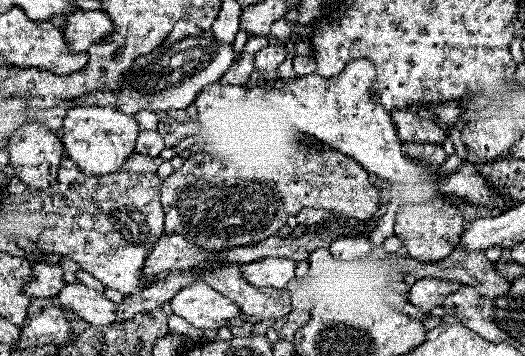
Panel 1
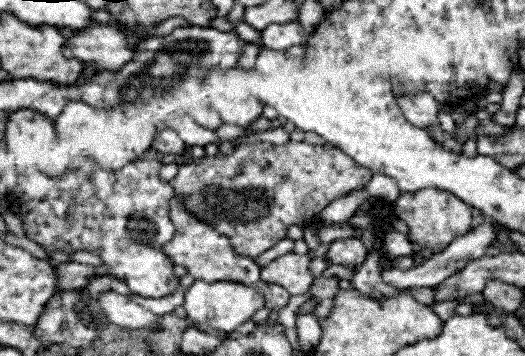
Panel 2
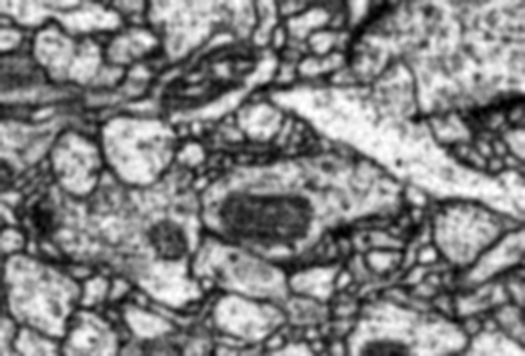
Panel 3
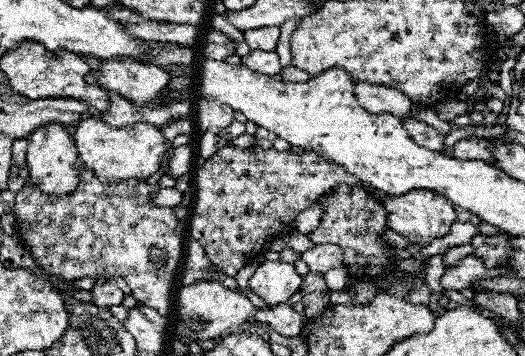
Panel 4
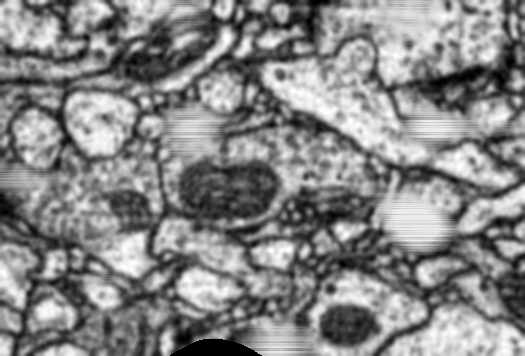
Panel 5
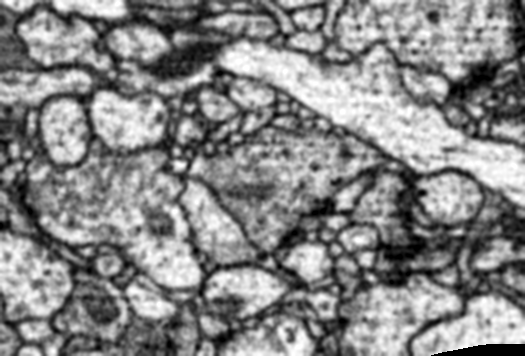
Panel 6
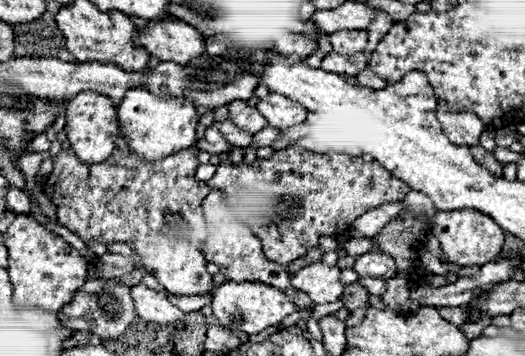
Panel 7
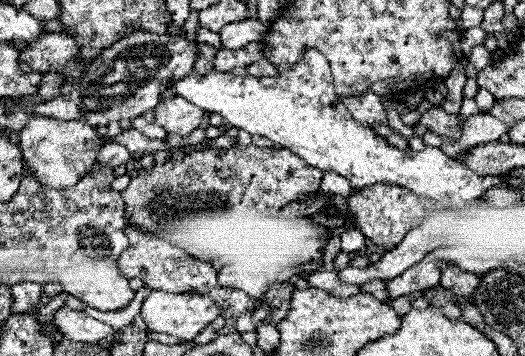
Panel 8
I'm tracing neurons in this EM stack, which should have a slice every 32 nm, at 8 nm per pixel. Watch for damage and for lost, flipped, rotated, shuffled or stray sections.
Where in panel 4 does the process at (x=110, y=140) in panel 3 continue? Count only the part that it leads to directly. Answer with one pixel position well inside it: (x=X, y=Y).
(x=116, y=155)

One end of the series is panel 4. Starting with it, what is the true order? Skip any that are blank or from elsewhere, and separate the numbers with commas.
4, 6, 7, 2, 8, 3, 5, 1

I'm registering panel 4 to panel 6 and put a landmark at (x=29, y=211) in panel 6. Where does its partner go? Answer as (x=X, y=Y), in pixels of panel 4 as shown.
(x=23, y=245)

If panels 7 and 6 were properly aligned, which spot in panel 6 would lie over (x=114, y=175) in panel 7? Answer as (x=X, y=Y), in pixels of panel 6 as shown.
(x=90, y=177)

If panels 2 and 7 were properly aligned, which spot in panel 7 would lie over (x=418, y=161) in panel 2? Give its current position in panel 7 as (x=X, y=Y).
(x=456, y=180)

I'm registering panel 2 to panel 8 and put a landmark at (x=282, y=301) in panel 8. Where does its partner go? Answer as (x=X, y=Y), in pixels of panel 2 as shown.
(x=323, y=299)

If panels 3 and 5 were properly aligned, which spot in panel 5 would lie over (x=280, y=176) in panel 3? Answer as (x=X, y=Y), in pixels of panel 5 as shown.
(x=243, y=147)

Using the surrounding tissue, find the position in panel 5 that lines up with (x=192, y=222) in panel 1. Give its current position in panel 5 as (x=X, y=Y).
(x=193, y=205)

